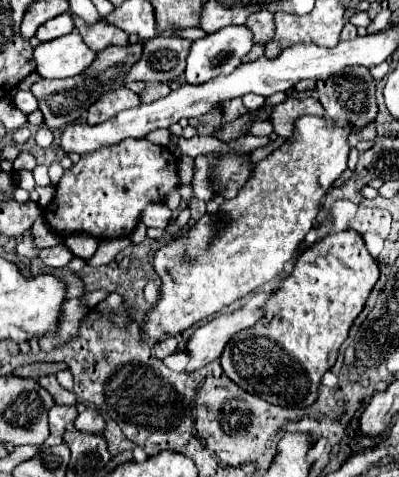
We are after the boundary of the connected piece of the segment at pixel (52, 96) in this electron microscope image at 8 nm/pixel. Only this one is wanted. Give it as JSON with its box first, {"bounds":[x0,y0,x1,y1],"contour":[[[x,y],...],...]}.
{"bounds":[31,41,143,129],"contour":[[[139,41],[135,45],[123,45],[123,47],[113,45],[113,47],[107,47],[107,49],[99,51],[93,65],[77,77],[71,77],[71,79],[41,79],[35,85],[31,85],[31,93],[39,101],[39,111],[45,117],[45,125],[49,129],[59,129],[63,125],[71,125],[71,121],[83,121],[87,117],[87,109],[103,93],[115,91],[125,83],[125,77],[131,71],[131,67],[135,65],[135,61],[139,61],[141,51],[143,51],[143,41]]]}

